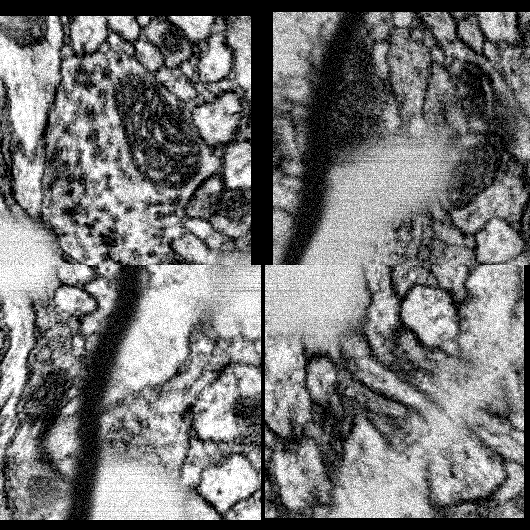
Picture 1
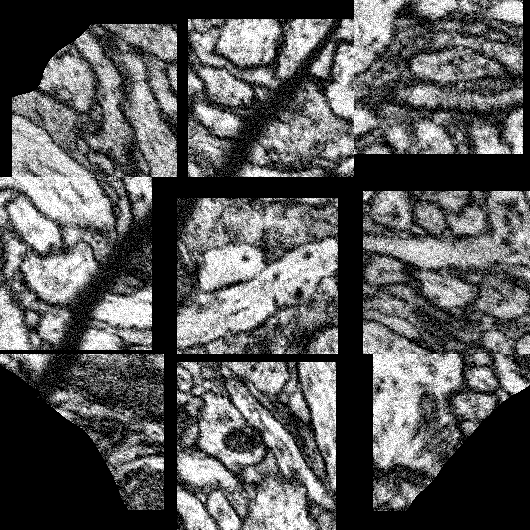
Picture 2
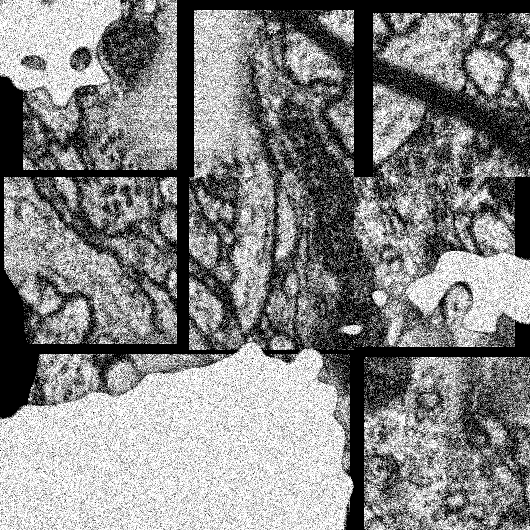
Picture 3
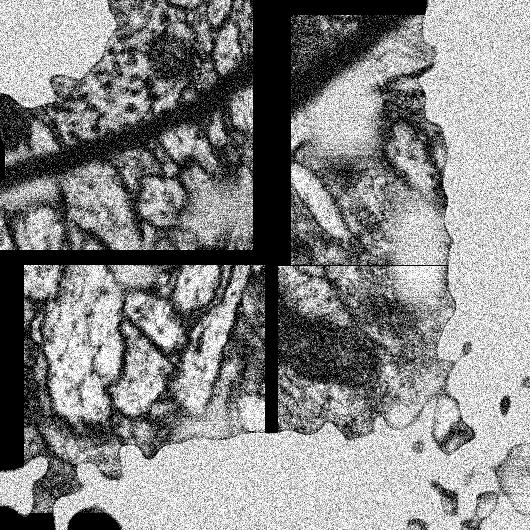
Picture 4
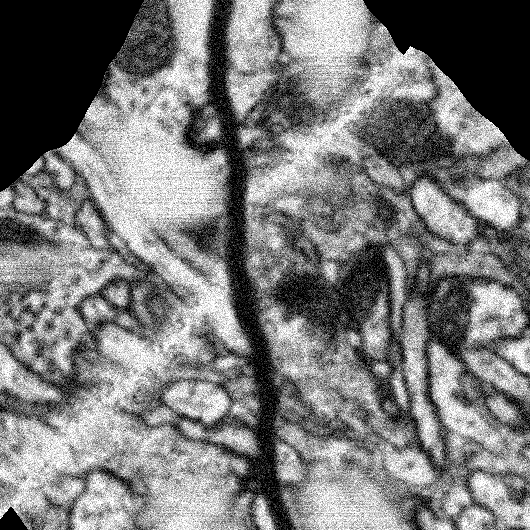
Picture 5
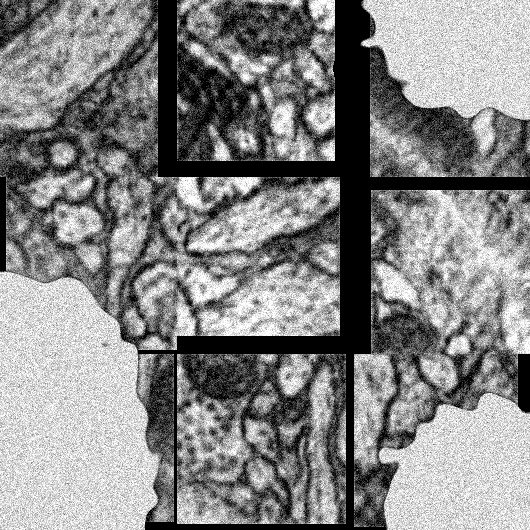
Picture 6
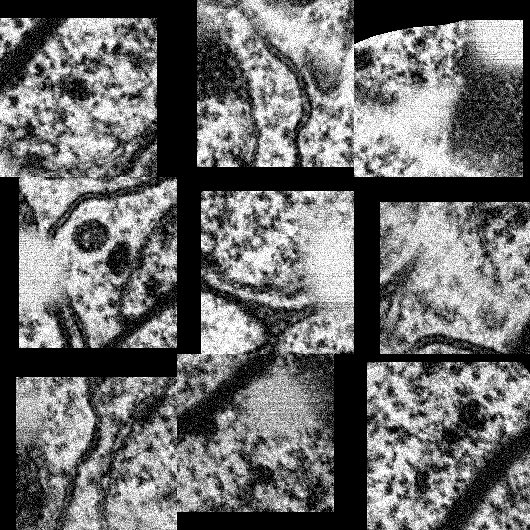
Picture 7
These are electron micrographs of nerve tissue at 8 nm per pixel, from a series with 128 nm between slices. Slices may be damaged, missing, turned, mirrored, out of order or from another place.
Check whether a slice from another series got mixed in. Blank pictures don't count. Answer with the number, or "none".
7

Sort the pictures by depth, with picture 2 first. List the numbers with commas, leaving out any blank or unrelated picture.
2, 5, 3, 1, 6, 4

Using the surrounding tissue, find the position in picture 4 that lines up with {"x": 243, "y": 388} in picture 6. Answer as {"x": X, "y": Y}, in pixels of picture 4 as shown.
{"x": 191, "y": 74}

